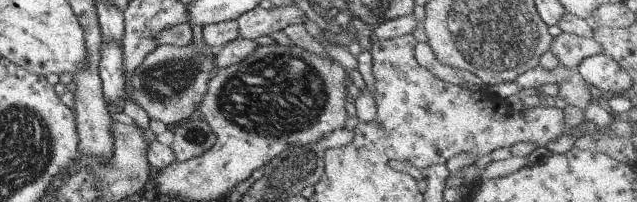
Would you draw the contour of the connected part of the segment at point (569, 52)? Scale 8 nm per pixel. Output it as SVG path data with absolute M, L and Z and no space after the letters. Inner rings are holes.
M560 33L551 39L549 51L564 68L576 69L585 59L602 53L601 46L591 36Z

